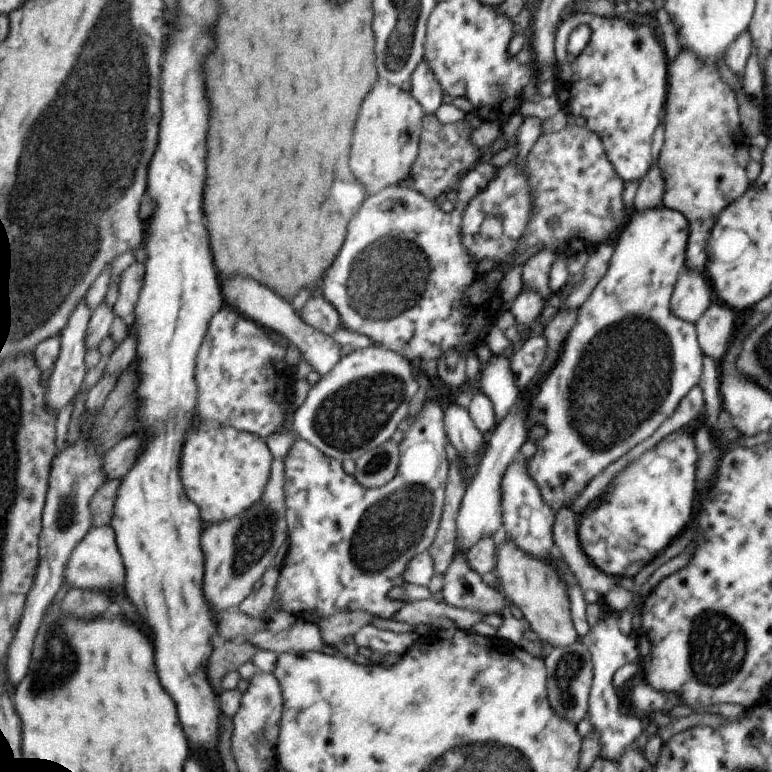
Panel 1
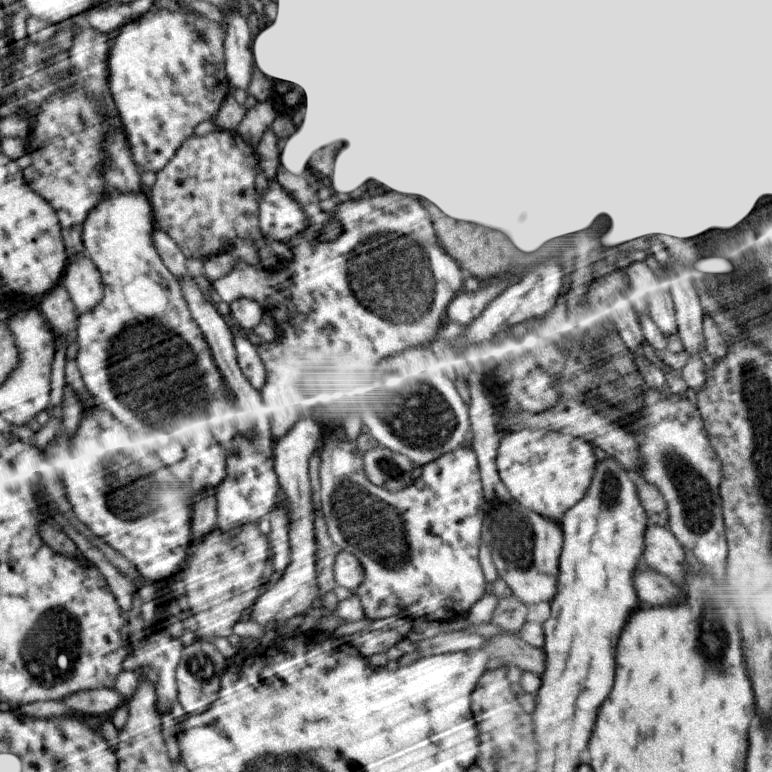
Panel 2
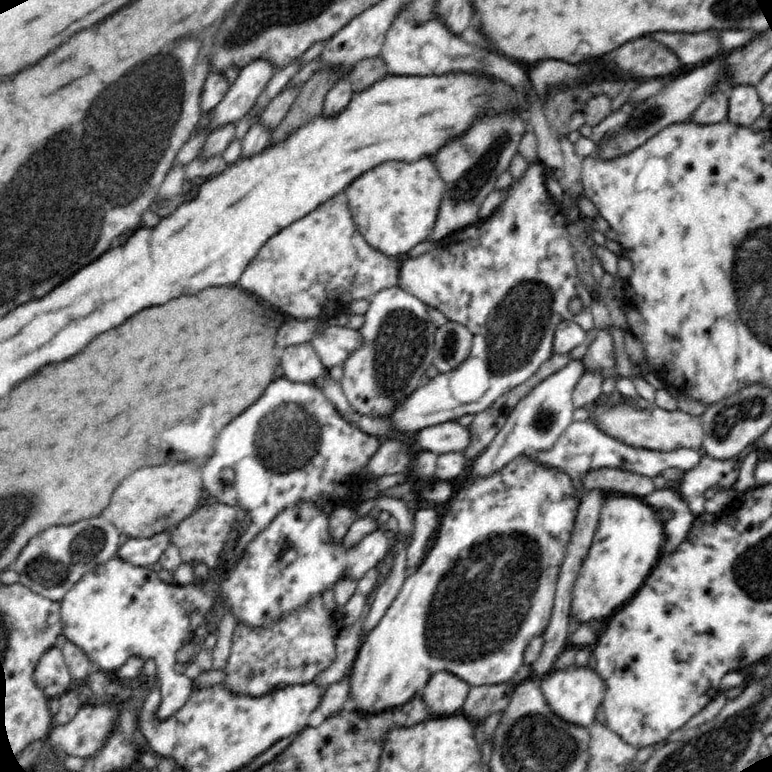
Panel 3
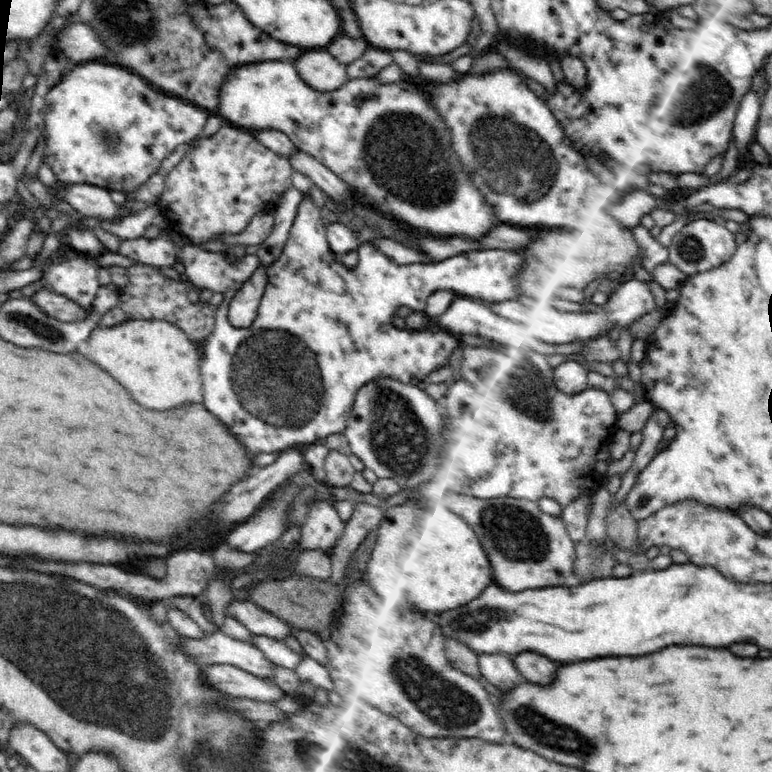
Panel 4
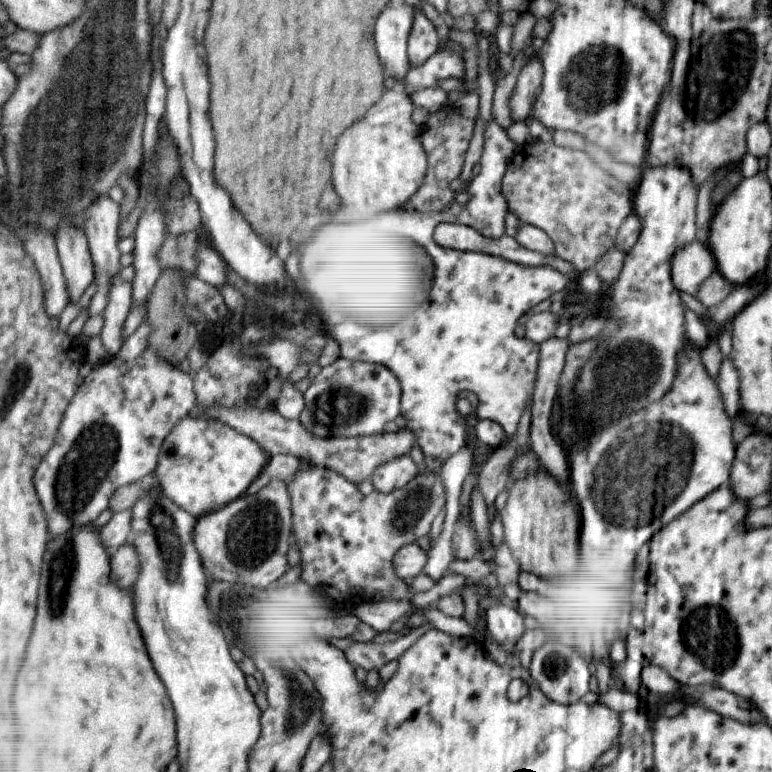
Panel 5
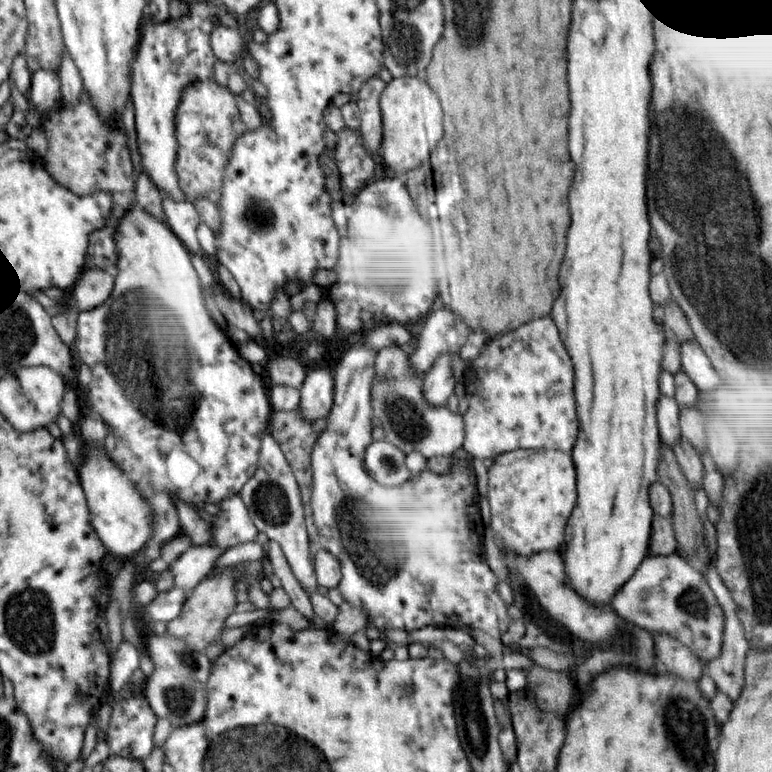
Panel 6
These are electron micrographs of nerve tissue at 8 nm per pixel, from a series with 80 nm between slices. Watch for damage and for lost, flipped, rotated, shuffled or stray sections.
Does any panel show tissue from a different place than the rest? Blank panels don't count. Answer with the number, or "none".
none

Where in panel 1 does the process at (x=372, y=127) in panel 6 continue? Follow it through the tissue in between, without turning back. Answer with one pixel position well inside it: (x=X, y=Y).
(x=426, y=88)

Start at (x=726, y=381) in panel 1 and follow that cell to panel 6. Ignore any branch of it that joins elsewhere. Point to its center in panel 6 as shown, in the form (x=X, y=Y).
(x=29, y=399)

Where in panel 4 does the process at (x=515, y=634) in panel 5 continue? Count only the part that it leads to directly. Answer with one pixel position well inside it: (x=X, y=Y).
(x=632, y=299)

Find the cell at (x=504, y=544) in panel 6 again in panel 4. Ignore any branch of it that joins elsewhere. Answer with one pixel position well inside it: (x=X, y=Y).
(x=447, y=565)

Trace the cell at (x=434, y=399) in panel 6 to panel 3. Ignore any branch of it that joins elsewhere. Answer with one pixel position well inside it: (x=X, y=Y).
(x=333, y=344)

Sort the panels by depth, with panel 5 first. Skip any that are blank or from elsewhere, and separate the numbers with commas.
5, 4, 2, 1, 3, 6

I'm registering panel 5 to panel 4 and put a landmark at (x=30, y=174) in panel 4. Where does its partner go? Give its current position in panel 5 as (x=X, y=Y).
(x=549, y=5)

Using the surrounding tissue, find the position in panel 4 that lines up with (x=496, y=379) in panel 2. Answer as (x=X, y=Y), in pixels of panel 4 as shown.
(x=355, y=508)

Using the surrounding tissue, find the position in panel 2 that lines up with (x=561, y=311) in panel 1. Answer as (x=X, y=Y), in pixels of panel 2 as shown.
(x=216, y=309)

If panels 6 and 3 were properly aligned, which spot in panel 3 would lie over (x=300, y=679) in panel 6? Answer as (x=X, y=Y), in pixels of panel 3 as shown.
(x=679, y=307)

